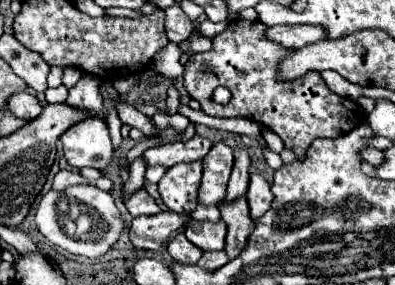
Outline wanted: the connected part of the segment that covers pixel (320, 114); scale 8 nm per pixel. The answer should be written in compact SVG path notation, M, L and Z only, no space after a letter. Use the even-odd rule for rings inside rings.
M232 20L222 34L212 38L214 48L210 52L194 54L186 62L184 86L188 94L200 102L202 112L208 116L250 118L276 132L284 146L296 154L296 160L302 160L316 138L350 132L364 122L366 112L354 100L332 92L318 72L308 72L298 80L280 80L280 62L290 54L290 50L282 44L266 40L266 28L268 26L258 20ZM218 86L232 92L228 104L216 104L212 100L212 92Z

